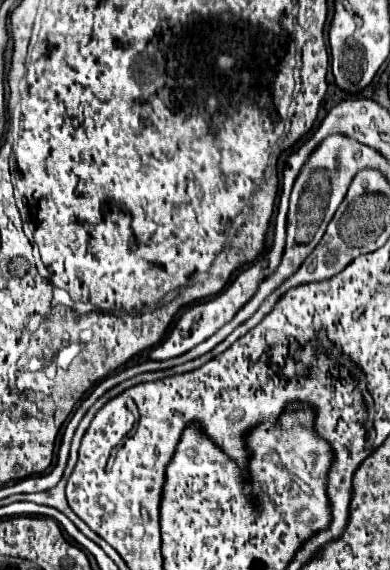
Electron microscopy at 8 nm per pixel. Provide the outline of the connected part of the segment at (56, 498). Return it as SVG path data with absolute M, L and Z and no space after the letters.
M66 476L58 482L58 486L54 486L52 490L46 490L46 492L38 492L38 494L16 494L18 500L28 500L28 502L36 502L36 504L46 504L46 506L52 506L56 510L60 510L62 514L66 514L70 518L72 508L68 506L66 502L66 494L64 494L64 486L66 486Z

